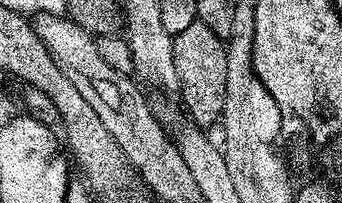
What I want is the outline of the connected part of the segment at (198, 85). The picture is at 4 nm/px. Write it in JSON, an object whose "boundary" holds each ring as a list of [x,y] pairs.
{"boundary":[[[196,21],[178,32],[172,39],[174,48],[175,81],[180,82],[180,94],[184,97],[184,106],[192,116],[191,121],[201,128],[214,127],[221,121],[223,105],[226,103],[226,56],[228,55],[225,43],[205,22]]]}

